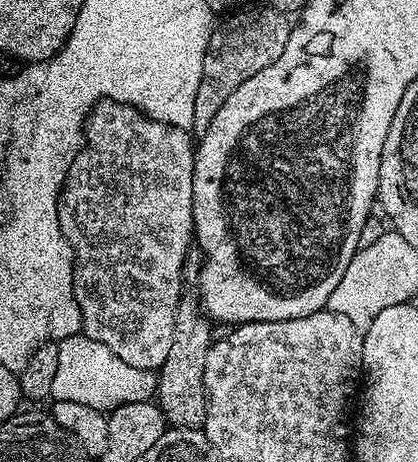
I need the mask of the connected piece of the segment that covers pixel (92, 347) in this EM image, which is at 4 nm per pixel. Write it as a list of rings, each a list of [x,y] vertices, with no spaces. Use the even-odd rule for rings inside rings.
[[[83,333],[71,335],[58,343],[58,369],[54,373],[54,382],[50,384],[50,396],[55,401],[74,401],[77,405],[86,405],[95,411],[111,413],[115,407],[127,403],[146,403],[156,395],[158,382],[157,372],[146,369],[134,369],[134,365],[126,365],[114,349],[106,349],[99,341],[86,337]]]

